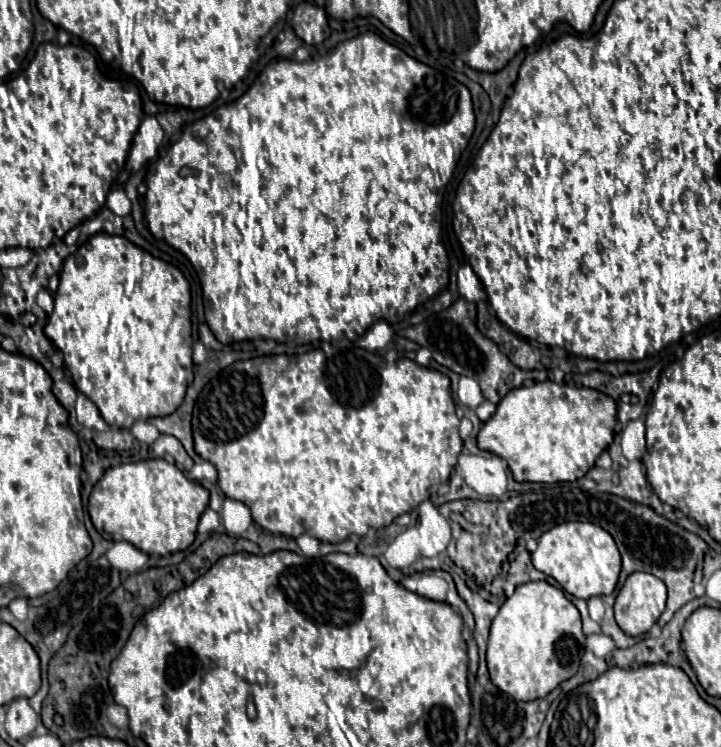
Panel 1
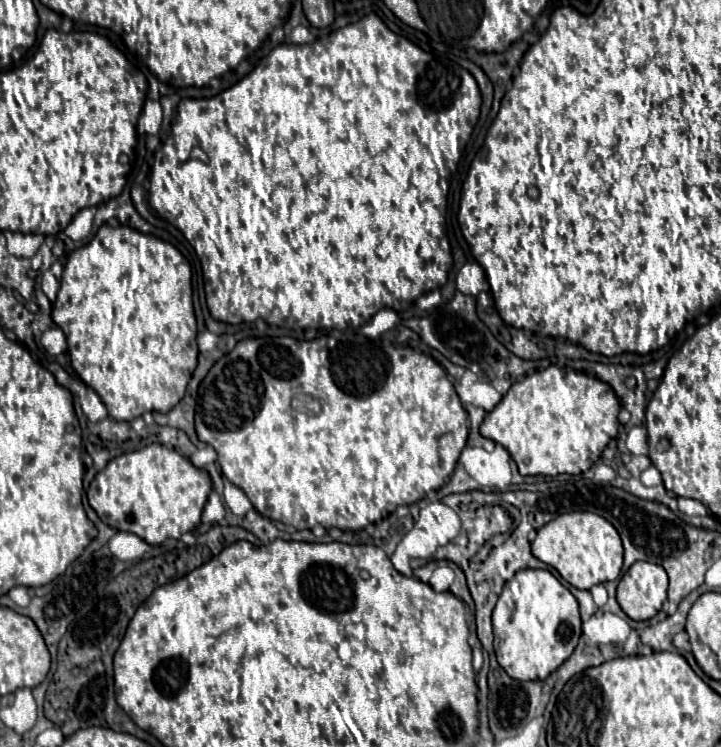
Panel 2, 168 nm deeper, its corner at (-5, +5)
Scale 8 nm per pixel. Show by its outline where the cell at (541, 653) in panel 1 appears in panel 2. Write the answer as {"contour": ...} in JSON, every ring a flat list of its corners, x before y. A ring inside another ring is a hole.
{"contour":[[547,569,517,571,493,609,495,655,513,679,547,679,577,649,581,637,579,605,567,587]]}

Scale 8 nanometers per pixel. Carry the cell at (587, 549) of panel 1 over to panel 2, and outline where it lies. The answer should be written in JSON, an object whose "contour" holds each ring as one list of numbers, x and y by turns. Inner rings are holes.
{"contour":[[589,511,565,513,565,515,559,515,557,519,545,523,537,531,537,539,531,543,531,551,539,561,553,567,569,585,573,585,577,589,591,589,593,585,615,581,621,573,621,567,623,567,623,545,621,545,619,533,615,531,615,527,607,519,603,519,595,513,589,513]]}

